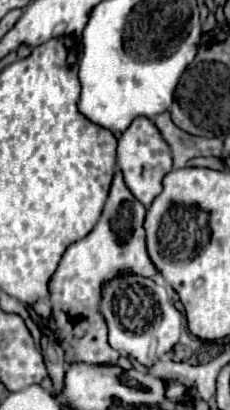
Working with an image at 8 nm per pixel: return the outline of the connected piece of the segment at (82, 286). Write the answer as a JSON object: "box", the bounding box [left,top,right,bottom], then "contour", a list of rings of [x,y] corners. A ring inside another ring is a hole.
{"box":[49,171,157,365],"contour":[[[117,171],[101,219],[97,221],[97,225],[91,229],[89,235],[85,235],[65,251],[49,283],[49,291],[51,301],[55,303],[53,333],[63,343],[69,363],[83,361],[91,365],[115,365],[119,353],[111,349],[107,343],[107,329],[105,321],[101,321],[97,301],[101,295],[101,281],[107,281],[109,277],[113,277],[113,273],[133,271],[145,277],[153,277],[157,273],[145,249],[143,219],[145,219],[143,203],[135,199],[135,195],[123,181],[123,173]]]}

